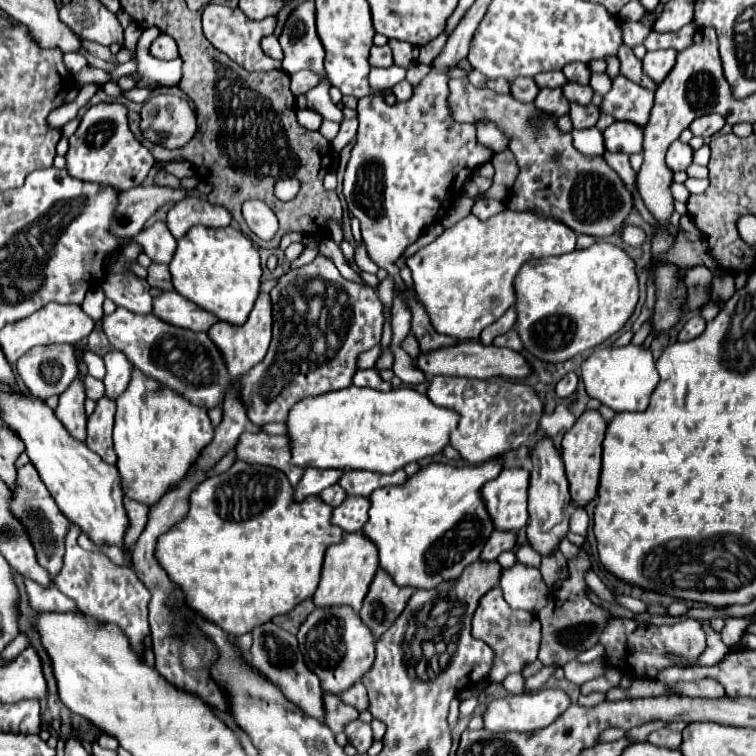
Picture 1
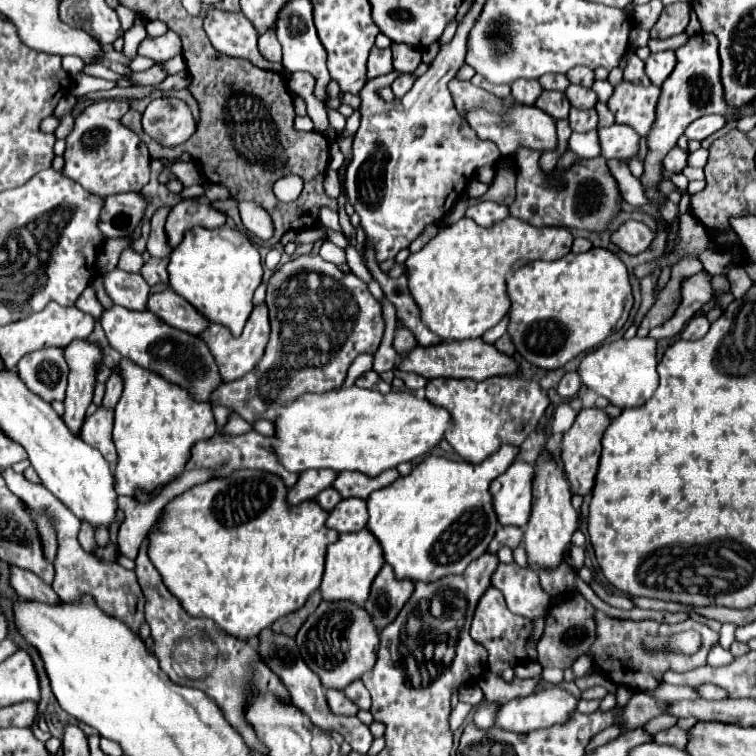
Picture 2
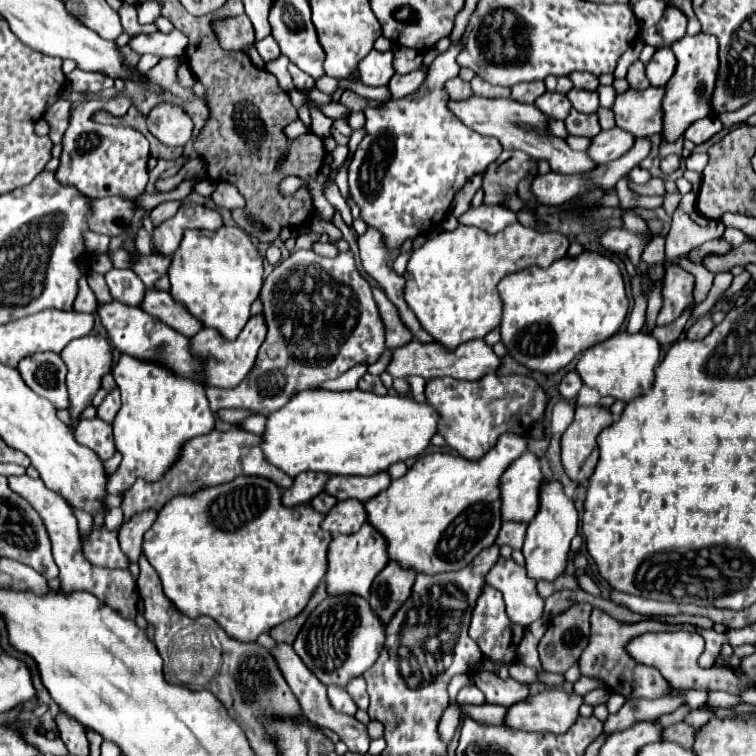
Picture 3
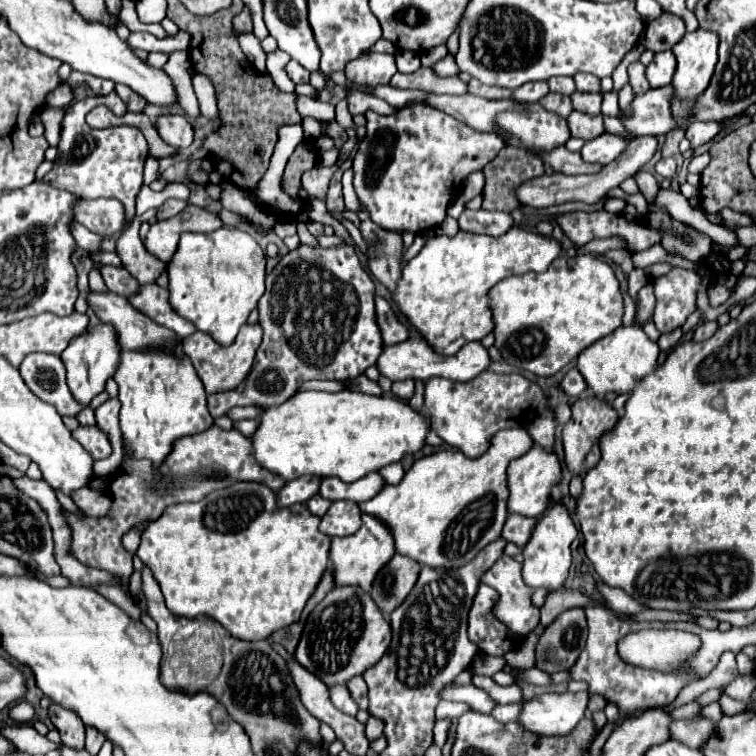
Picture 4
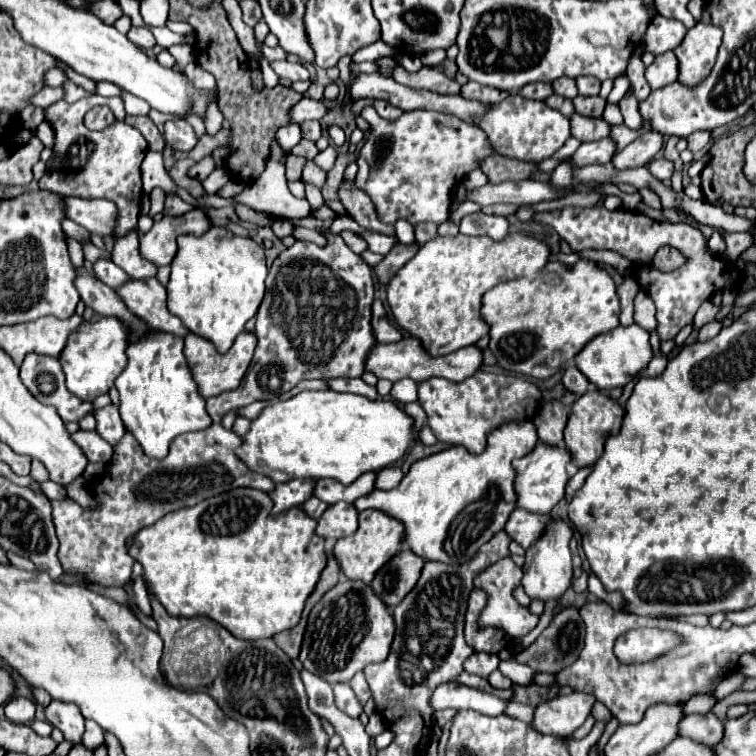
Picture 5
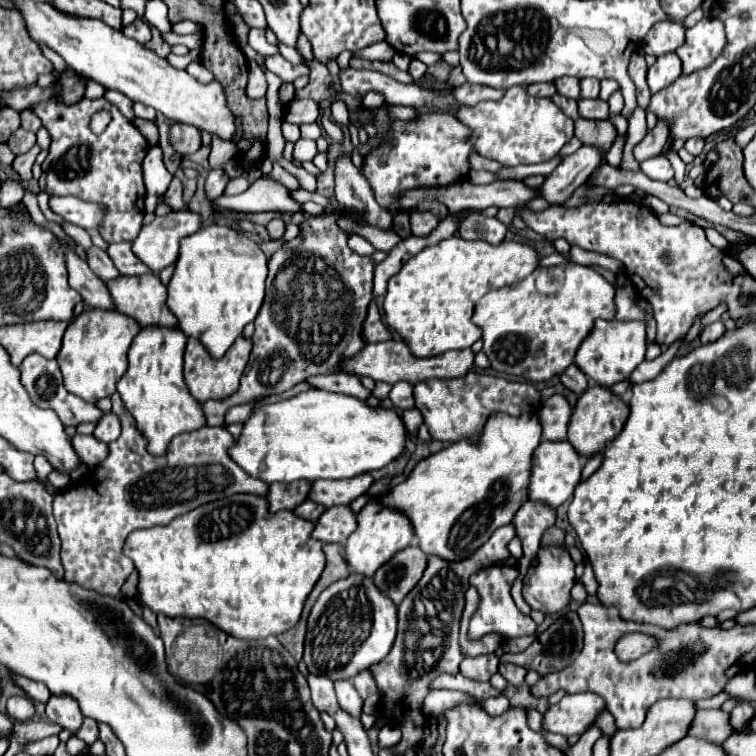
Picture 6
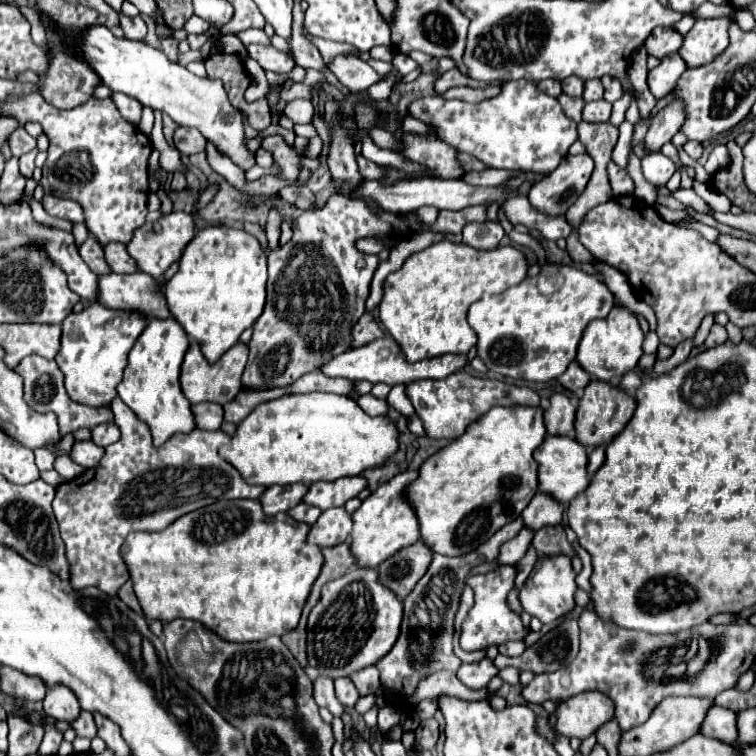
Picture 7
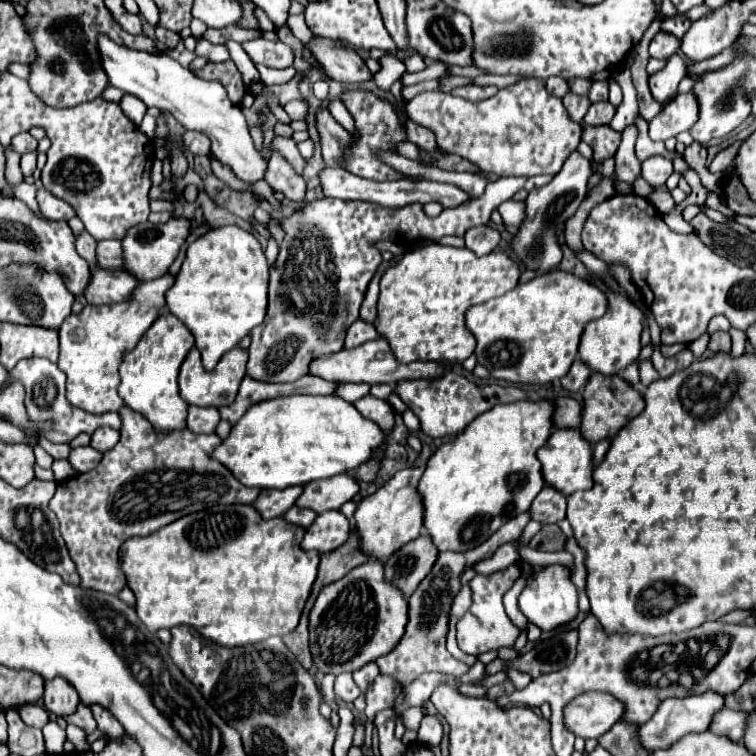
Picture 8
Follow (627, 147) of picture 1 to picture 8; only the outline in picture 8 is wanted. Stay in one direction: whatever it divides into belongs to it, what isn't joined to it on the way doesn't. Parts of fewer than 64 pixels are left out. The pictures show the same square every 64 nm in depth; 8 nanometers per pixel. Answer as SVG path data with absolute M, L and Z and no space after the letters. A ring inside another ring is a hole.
M572 152L566 158L562 170L558 174L554 174L554 178L546 186L532 190L528 194L528 198L526 198L526 220L520 226L516 240L512 242L516 260L524 268L534 270L536 274L544 274L544 272L558 266L558 262L562 258L562 250L560 250L558 240L554 236L554 226L558 222L564 222L568 216L572 216L574 210L580 206L582 198L588 192L588 180L592 174L594 174L592 162L584 156L580 156L578 152Z

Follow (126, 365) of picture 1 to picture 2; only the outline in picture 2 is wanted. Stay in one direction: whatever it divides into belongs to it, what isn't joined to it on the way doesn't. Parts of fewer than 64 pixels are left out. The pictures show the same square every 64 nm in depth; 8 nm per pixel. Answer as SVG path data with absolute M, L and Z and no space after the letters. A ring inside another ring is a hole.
M116 366L110 374L110 378L106 380L106 396L104 396L104 406L106 408L114 408L116 402L120 400L122 396L122 390L124 390L124 382L122 382L122 376L120 376L120 368Z

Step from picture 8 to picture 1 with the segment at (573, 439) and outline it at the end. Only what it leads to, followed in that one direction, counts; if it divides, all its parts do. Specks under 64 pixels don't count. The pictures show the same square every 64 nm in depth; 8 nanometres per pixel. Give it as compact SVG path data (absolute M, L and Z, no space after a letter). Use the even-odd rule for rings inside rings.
M506 468L498 478L486 482L480 490L490 520L496 530L518 532L528 524L528 472L522 468Z

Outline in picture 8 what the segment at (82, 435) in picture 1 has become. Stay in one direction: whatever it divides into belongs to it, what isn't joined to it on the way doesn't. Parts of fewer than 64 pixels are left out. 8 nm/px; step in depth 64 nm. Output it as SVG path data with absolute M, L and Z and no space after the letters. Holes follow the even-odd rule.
M164 274L156 280L142 282L132 298L112 306L84 306L80 314L70 314L60 326L60 358L58 368L66 374L66 398L92 414L116 412L122 406L118 396L120 374L118 366L126 352L130 352L150 324L158 318L164 306L164 294L172 286L174 276Z

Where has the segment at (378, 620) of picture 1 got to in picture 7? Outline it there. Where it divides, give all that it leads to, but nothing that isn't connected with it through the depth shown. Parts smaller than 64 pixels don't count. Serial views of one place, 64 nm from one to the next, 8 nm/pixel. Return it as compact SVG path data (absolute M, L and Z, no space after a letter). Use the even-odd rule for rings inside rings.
M418 540L378 566L378 582L392 590L400 600L410 594L414 584L424 576L432 562L432 552Z

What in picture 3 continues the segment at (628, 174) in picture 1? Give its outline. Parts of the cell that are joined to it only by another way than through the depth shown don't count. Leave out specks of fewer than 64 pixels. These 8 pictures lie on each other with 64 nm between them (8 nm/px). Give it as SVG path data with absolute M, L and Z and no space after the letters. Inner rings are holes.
M622 176L616 184L616 194L618 194L619 207L627 208L658 208L662 204L662 196L640 196L630 188L630 176Z

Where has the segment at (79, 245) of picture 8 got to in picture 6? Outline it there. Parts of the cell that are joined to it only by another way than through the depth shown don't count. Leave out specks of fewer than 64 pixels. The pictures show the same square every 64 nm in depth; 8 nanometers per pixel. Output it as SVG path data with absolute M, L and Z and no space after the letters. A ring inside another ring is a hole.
M92 246L92 248L86 252L86 256L88 256L88 266L90 266L90 270L92 270L98 278L102 278L104 282L110 282L110 280L114 280L114 278L120 276L118 270L116 270L116 266L110 262L110 256L108 256L104 250Z

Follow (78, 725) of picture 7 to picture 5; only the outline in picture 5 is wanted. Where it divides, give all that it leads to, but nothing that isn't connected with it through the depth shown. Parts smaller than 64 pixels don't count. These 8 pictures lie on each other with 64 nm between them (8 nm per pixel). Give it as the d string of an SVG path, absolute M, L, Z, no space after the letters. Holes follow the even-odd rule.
M86 722L86 732L84 732L84 738L82 738L82 744L88 748L88 750L96 750L98 746L104 744L104 730L96 724L96 722Z

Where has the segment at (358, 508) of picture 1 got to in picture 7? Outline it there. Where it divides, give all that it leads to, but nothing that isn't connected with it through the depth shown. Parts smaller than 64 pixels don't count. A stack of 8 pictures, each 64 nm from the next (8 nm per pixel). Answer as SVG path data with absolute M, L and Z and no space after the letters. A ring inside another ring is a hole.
M330 508L320 514L316 524L308 532L308 542L320 548L336 546L348 540L352 530L352 516L346 508Z

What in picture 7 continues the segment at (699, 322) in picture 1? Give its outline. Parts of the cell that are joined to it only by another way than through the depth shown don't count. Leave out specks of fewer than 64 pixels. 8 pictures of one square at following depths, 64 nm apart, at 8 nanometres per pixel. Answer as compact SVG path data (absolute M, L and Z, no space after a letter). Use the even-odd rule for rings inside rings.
M714 324L714 326L710 328L710 334L708 334L708 338L706 338L704 346L706 346L706 348L718 346L718 344L722 344L726 338L728 338L728 334L726 334L724 326L720 326L720 324Z

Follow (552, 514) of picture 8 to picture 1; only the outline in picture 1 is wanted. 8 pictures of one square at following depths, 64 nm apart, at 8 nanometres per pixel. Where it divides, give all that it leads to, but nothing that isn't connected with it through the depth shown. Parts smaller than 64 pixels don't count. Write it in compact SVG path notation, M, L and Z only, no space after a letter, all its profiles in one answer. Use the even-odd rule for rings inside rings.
M494 530L494 534L490 534L490 538L486 540L480 560L484 562L494 562L502 552L512 550L512 546L516 544L516 532L500 532Z

